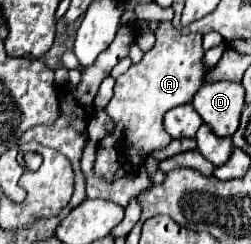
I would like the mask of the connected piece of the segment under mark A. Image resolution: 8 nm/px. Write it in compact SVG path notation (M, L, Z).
M163 22L155 36L157 42L149 52L145 52L143 60L117 78L113 98L105 108L115 122L115 130L105 136L97 148L95 174L109 182L125 176L117 174L123 168L131 166L135 172L153 150L165 148L171 142L171 136L163 128L165 112L189 104L209 72L203 64L205 50L201 48L201 34L181 34L171 26L171 22Z

